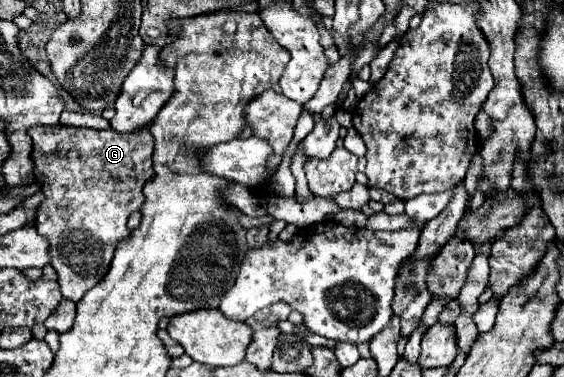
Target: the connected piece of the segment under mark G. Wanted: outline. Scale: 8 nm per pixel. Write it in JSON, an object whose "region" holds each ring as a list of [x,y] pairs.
{"region":[[[62,124],[32,126],[28,132],[32,138],[34,176],[42,184],[44,196],[46,196],[44,202],[38,206],[36,230],[50,240],[52,268],[58,274],[62,296],[78,302],[84,296],[84,292],[94,288],[106,276],[118,242],[130,234],[130,230],[126,228],[128,216],[134,210],[140,210],[144,204],[142,188],[148,180],[154,178],[154,168],[152,168],[154,138],[148,130],[120,134],[120,132],[114,132],[114,128],[92,130],[92,128],[74,128],[74,126],[62,126]]]}

